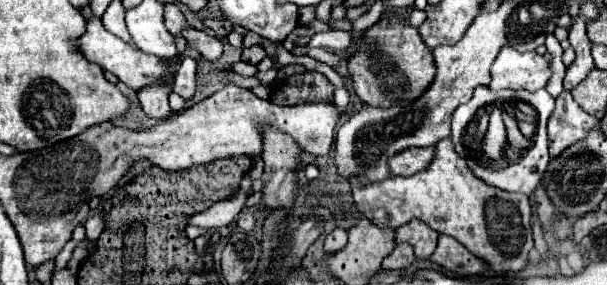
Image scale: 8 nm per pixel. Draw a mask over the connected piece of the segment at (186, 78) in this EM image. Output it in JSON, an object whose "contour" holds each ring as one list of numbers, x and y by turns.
{"contour":[[182,57,178,73,174,77,174,87,172,87,172,91,178,93,182,99,190,99,194,95,196,69,198,69,198,63,192,57]]}

